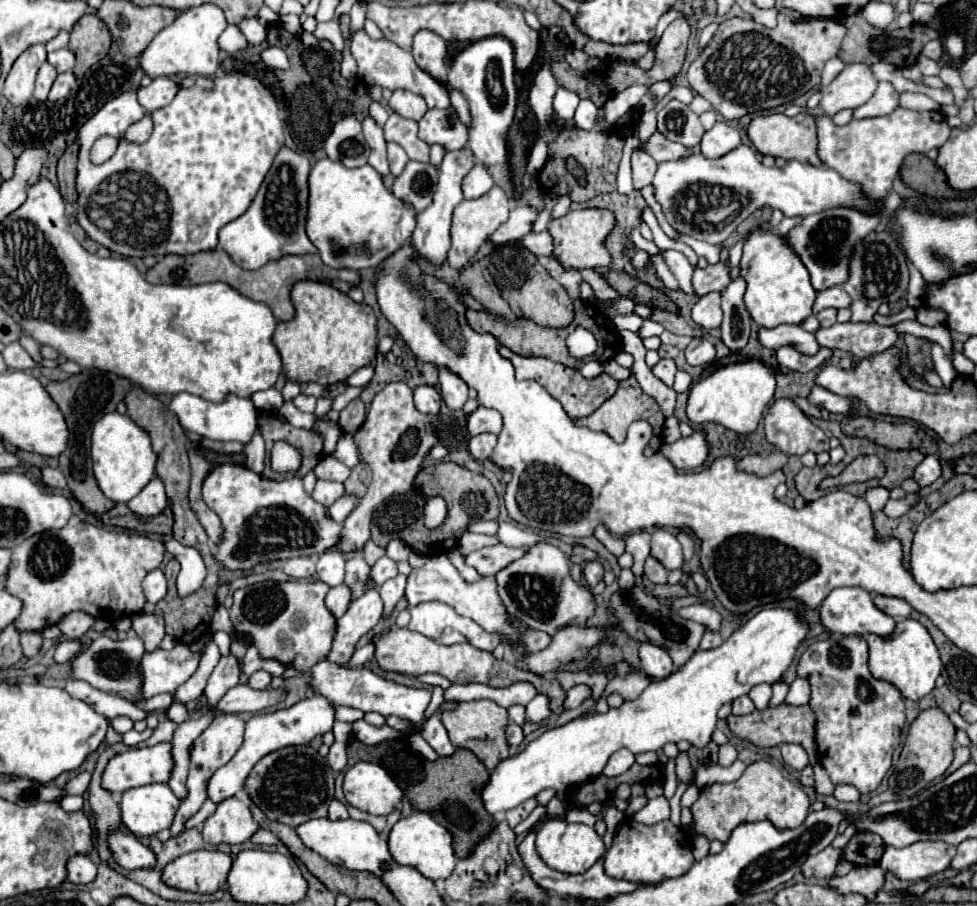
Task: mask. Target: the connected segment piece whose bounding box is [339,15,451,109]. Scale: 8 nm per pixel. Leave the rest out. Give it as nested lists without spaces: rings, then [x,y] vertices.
[[[341,15],[339,19],[341,25],[341,33],[343,39],[349,39],[349,51],[355,57],[357,65],[359,65],[359,77],[367,83],[367,85],[379,85],[385,89],[407,89],[413,91],[417,95],[421,95],[427,105],[433,107],[449,107],[449,95],[447,95],[447,87],[441,85],[439,81],[435,81],[429,73],[425,73],[423,69],[417,67],[417,63],[413,61],[413,55],[409,51],[403,51],[401,47],[397,47],[393,41],[389,39],[371,39],[365,29],[361,31],[351,31],[349,27],[349,15]]]

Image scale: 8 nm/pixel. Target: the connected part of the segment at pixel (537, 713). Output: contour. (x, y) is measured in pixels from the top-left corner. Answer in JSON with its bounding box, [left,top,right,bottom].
[525,695,551,723]

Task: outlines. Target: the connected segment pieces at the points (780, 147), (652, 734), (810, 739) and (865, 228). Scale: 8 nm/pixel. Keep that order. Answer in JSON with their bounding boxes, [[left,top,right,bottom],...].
[[747,113,821,167],[481,609,809,815],[727,703,817,765],[785,209,879,291]]

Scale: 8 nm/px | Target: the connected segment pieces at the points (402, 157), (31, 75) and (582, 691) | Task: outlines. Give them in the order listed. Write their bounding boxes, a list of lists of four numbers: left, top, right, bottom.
[[387,143,409,177],[3,45,47,105],[563,685,591,709]]

